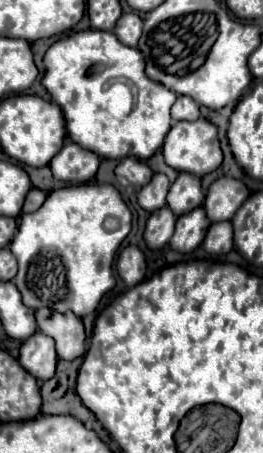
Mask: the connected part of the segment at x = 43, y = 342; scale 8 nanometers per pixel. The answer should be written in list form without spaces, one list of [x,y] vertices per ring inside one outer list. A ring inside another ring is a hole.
[[[36,332],[30,340],[24,340],[20,348],[20,364],[40,382],[54,378],[58,364],[54,340],[42,332]]]

